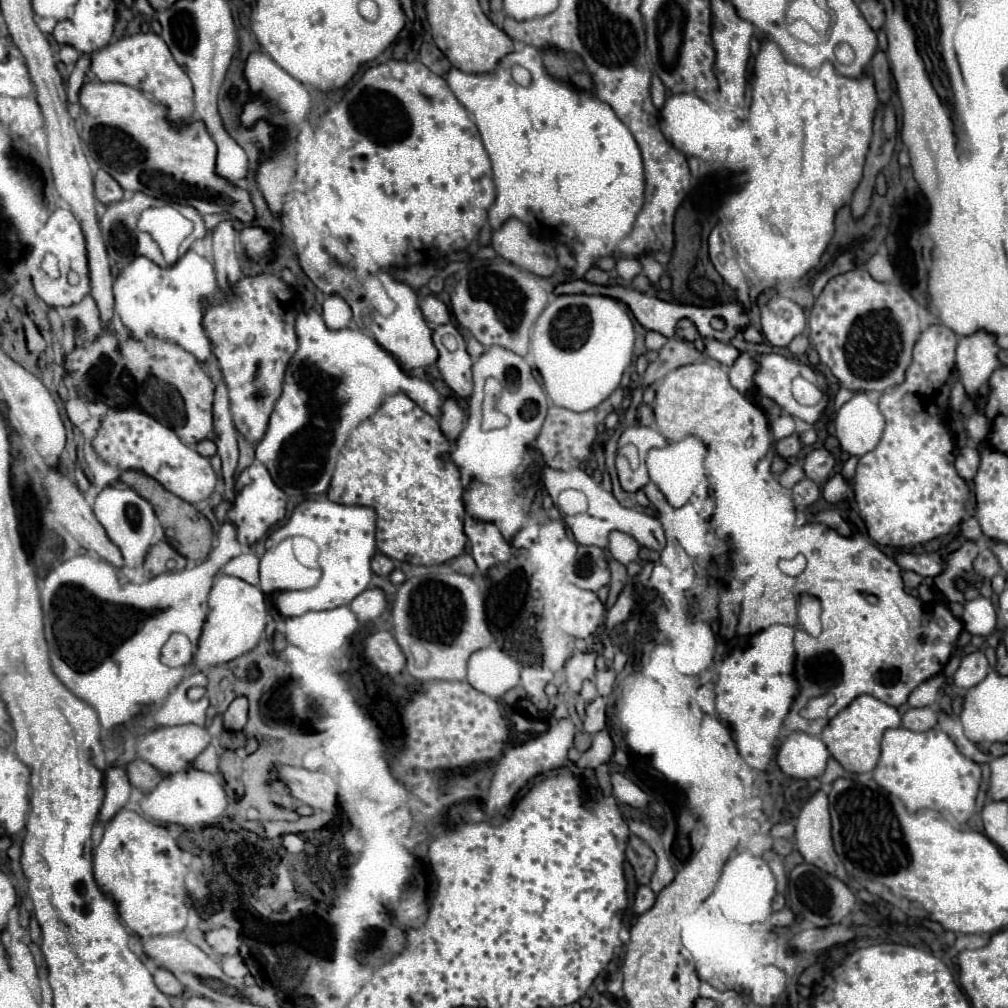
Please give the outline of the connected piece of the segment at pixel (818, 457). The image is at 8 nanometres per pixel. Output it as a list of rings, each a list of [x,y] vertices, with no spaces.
[[[815,449],[805,457],[805,475],[815,483],[825,483],[835,467],[835,457],[827,449]]]

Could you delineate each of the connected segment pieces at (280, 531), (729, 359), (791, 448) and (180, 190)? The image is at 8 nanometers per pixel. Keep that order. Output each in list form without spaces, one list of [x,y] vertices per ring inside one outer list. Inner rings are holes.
[[[307,499],[295,507],[289,521],[277,527],[267,539],[265,549],[275,547],[279,541],[287,538],[300,538],[300,554],[296,559],[309,567],[321,569],[321,581],[303,591],[277,591],[271,593],[271,599],[277,611],[283,617],[297,617],[307,611],[323,611],[335,609],[341,605],[349,605],[355,595],[365,591],[371,583],[371,559],[375,557],[375,519],[377,513],[373,507],[361,505],[341,505],[329,499]]]
[[[709,339],[705,341],[705,351],[703,351],[705,357],[713,357],[715,361],[723,363],[723,365],[731,365],[735,361],[735,357],[739,355],[739,351],[727,343],[721,343],[721,341],[715,341],[715,339]]]
[[[793,433],[793,435],[789,435],[789,437],[785,437],[785,439],[775,443],[775,451],[785,459],[799,455],[801,449],[803,449],[803,443],[801,443],[801,435],[799,433]]]
[[[85,83],[79,101],[83,105],[83,141],[95,151],[99,167],[113,175],[125,191],[143,191],[167,203],[191,205],[201,215],[215,213],[245,225],[257,219],[249,189],[215,171],[217,145],[203,121],[195,119],[177,127],[169,121],[167,105],[123,83]]]

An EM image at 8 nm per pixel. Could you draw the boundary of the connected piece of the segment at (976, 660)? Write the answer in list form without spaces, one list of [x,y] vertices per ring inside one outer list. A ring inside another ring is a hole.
[[[973,651],[973,653],[963,657],[963,661],[961,661],[961,665],[953,677],[953,683],[959,689],[971,689],[979,681],[983,681],[987,673],[989,673],[987,657],[981,651]]]

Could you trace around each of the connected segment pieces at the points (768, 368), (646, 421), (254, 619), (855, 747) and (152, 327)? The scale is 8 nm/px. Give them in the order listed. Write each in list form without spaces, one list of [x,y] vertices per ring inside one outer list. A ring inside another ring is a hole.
[[[767,353],[767,355],[759,355],[759,373],[755,375],[755,385],[759,387],[759,391],[763,395],[767,395],[769,399],[773,399],[779,407],[783,407],[791,417],[799,417],[801,421],[807,421],[809,425],[815,425],[825,409],[827,409],[827,397],[819,401],[819,405],[807,407],[801,405],[793,399],[791,395],[791,381],[801,375],[807,381],[817,381],[815,371],[809,365],[803,365],[799,361],[791,361],[783,355],[777,353]]]
[[[641,403],[639,411],[637,411],[637,421],[639,421],[641,425],[653,425],[653,423],[655,423],[655,415],[653,415],[653,409],[651,409],[651,405],[647,405],[647,403]]]
[[[221,575],[209,593],[209,615],[203,623],[199,637],[199,647],[195,655],[195,667],[205,669],[217,663],[227,663],[247,651],[251,651],[267,625],[267,605],[265,595],[255,585],[249,585],[237,577]]]
[[[859,695],[853,699],[839,715],[835,715],[821,733],[829,753],[843,765],[849,773],[869,773],[875,769],[881,755],[881,739],[885,729],[901,727],[901,715],[895,707],[871,697]]]
[[[189,249],[175,265],[169,267],[159,267],[147,257],[137,257],[119,271],[113,281],[113,293],[115,311],[135,339],[143,339],[151,333],[177,343],[203,363],[211,357],[211,345],[203,331],[201,317],[203,301],[211,301],[215,297],[215,273],[205,257]]]

